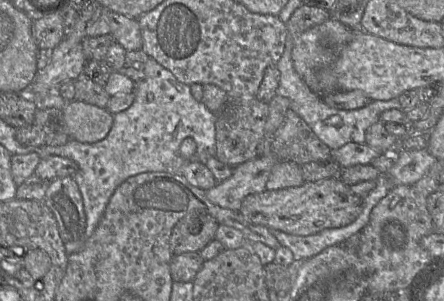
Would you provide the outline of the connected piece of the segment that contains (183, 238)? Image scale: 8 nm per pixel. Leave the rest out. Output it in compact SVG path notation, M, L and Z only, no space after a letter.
M194 211L187 214L172 229L169 241L172 254L201 251L215 239L219 225L207 212Z

